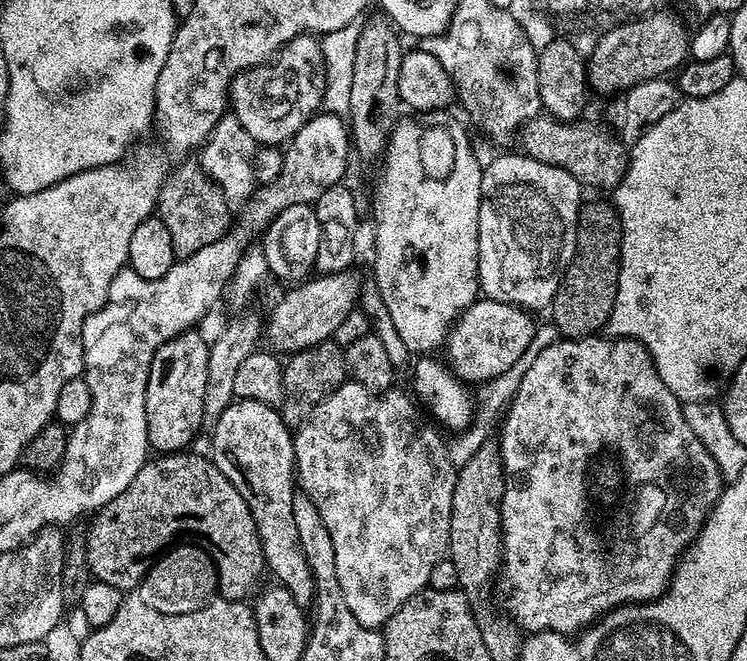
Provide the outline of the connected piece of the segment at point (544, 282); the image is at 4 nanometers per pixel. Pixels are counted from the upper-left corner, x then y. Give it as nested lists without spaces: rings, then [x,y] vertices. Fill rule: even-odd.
[[[517,154],[517,156],[500,156],[492,165],[487,165],[482,178],[482,190],[480,191],[480,209],[478,210],[478,274],[480,275],[481,293],[489,300],[516,304],[525,310],[547,309],[552,299],[560,289],[560,279],[564,276],[564,269],[568,267],[572,257],[576,254],[576,225],[578,223],[578,203],[576,204],[576,188],[578,182],[569,172],[556,168],[553,164],[543,164],[537,160],[531,160],[529,156]]]

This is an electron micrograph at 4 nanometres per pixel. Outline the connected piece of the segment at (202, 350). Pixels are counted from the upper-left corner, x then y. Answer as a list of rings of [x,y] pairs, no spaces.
[[[189,330],[181,336],[170,338],[158,346],[152,359],[146,386],[146,426],[148,442],[153,449],[164,454],[176,454],[196,436],[204,424],[204,399],[208,373],[209,341],[199,336],[199,331]]]

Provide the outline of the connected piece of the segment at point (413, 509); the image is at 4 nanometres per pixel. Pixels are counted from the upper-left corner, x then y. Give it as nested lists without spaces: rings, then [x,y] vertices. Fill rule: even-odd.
[[[346,382],[340,387],[338,390],[334,390],[331,394],[326,397],[320,405],[314,410],[314,414],[306,423],[301,426],[300,429],[295,433],[294,436],[294,447],[296,450],[296,462],[294,465],[295,471],[298,473],[298,484],[301,484],[302,487],[305,488],[306,491],[309,492],[310,495],[313,496],[314,499],[320,500],[320,512],[319,515],[322,517],[323,523],[326,525],[329,533],[332,537],[333,545],[336,549],[336,563],[334,565],[337,573],[340,573],[341,580],[341,589],[345,590],[343,603],[346,605],[348,603],[348,608],[352,611],[352,616],[357,620],[358,623],[364,624],[360,626],[380,626],[385,623],[403,605],[405,602],[411,601],[413,599],[412,595],[415,594],[416,591],[419,590],[420,587],[425,583],[426,585],[431,581],[432,578],[432,569],[436,566],[437,562],[441,559],[442,553],[440,551],[447,549],[450,544],[450,533],[452,530],[452,499],[454,498],[454,486],[456,485],[456,477],[458,475],[457,465],[454,463],[452,465],[452,456],[448,453],[448,448],[444,445],[444,440],[439,436],[438,433],[435,432],[434,429],[431,428],[430,425],[427,424],[426,421],[420,420],[420,416],[416,413],[416,408],[412,405],[414,403],[413,397],[409,395],[407,392],[399,392],[399,387],[393,386],[383,392],[371,392],[366,386],[362,386],[361,384],[357,384],[355,382]]]

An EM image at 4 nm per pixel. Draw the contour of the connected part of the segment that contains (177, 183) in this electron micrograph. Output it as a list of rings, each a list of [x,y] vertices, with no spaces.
[[[188,158],[173,172],[165,175],[156,199],[158,218],[170,230],[170,242],[174,242],[174,254],[178,258],[191,258],[202,246],[220,239],[230,228],[230,205],[224,199],[224,191],[200,168],[195,159]]]

